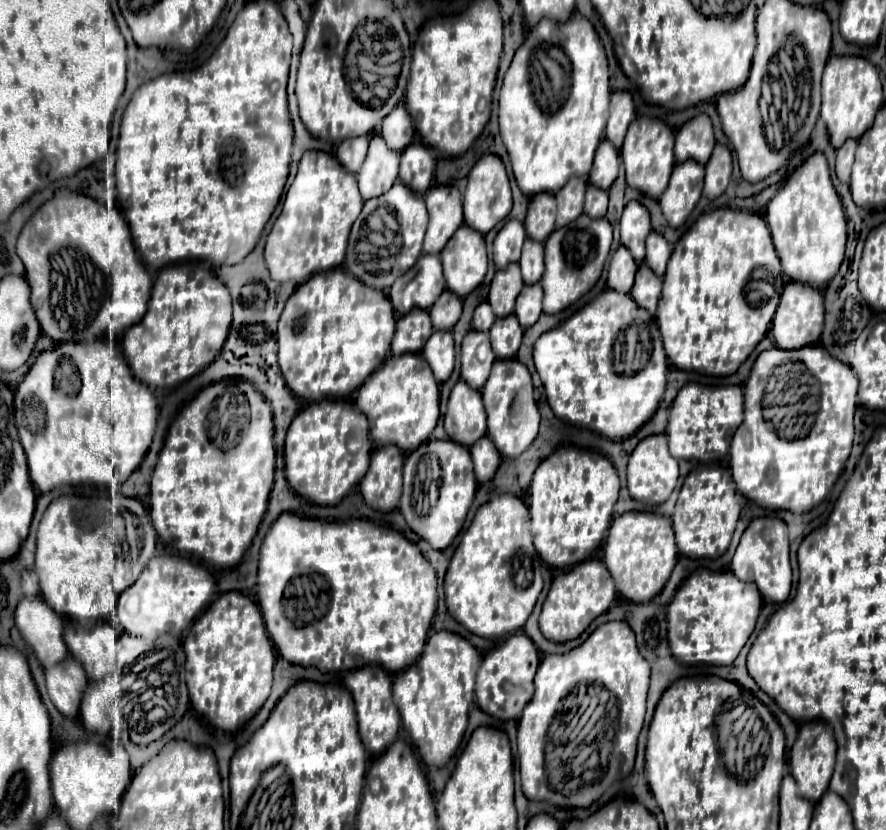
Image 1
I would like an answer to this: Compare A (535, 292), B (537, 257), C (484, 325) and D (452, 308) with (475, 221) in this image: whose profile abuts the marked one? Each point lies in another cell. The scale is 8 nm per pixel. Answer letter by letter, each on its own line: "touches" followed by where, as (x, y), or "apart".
A: apart
B: apart
C: apart
D: apart

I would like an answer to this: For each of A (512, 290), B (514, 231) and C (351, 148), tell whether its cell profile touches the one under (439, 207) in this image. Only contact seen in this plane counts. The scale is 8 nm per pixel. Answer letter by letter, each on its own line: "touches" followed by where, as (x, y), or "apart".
A: apart
B: apart
C: apart

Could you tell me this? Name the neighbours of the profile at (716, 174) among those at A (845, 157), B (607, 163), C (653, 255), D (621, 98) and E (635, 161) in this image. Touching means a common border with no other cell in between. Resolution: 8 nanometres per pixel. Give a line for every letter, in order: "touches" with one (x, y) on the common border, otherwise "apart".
A: apart
B: apart
C: apart
D: apart
E: apart

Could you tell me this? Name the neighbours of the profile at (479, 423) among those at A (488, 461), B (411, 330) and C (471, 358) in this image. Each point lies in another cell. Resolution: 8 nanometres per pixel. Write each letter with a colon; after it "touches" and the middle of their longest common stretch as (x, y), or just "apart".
A: touches (477, 440)
B: apart
C: touches (469, 385)

